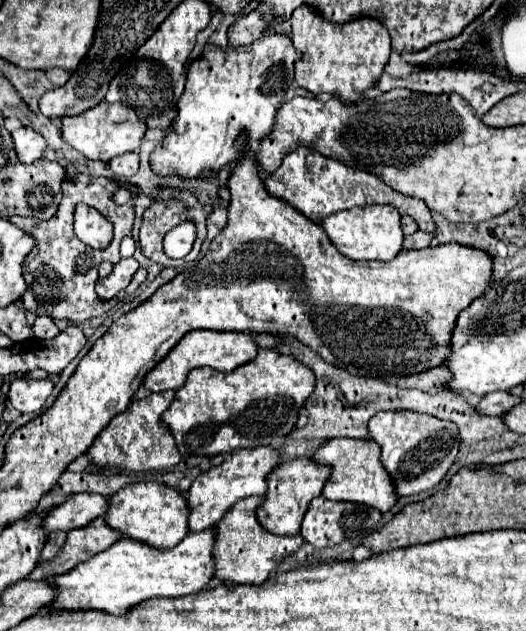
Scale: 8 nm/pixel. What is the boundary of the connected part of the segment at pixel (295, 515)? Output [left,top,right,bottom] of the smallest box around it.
[257,459,329,535]

